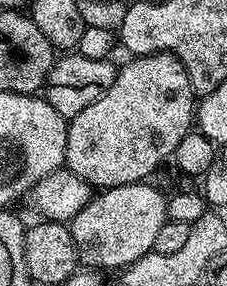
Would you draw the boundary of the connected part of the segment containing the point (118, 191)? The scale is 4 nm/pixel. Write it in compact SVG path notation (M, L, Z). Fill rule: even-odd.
M151 182L126 184L96 191L90 202L69 221L80 265L91 270L122 270L154 249L157 233L166 224L167 200Z

